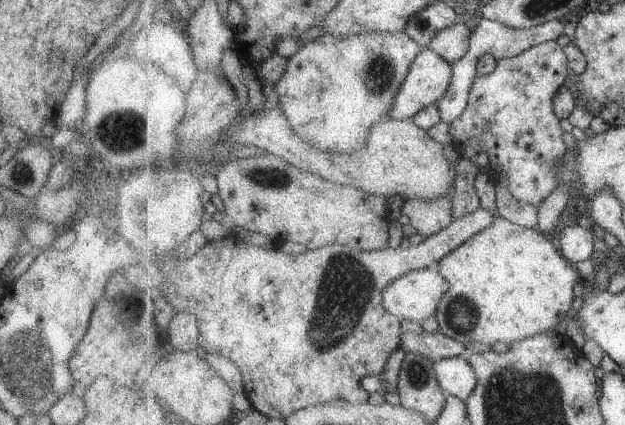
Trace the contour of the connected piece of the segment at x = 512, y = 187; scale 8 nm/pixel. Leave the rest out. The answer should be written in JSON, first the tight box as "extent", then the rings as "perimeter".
{"extent":[451,41,569,207],"perimeter":[[[556,41],[535,45],[512,58],[500,56],[493,73],[475,79],[467,109],[451,123],[453,147],[460,156],[470,159],[478,171],[486,172],[492,179],[505,179],[510,195],[521,204],[531,203],[537,207],[562,184],[557,167],[563,163],[563,155],[568,151],[563,139],[567,126],[555,115],[553,99],[569,75],[567,52]]]}

